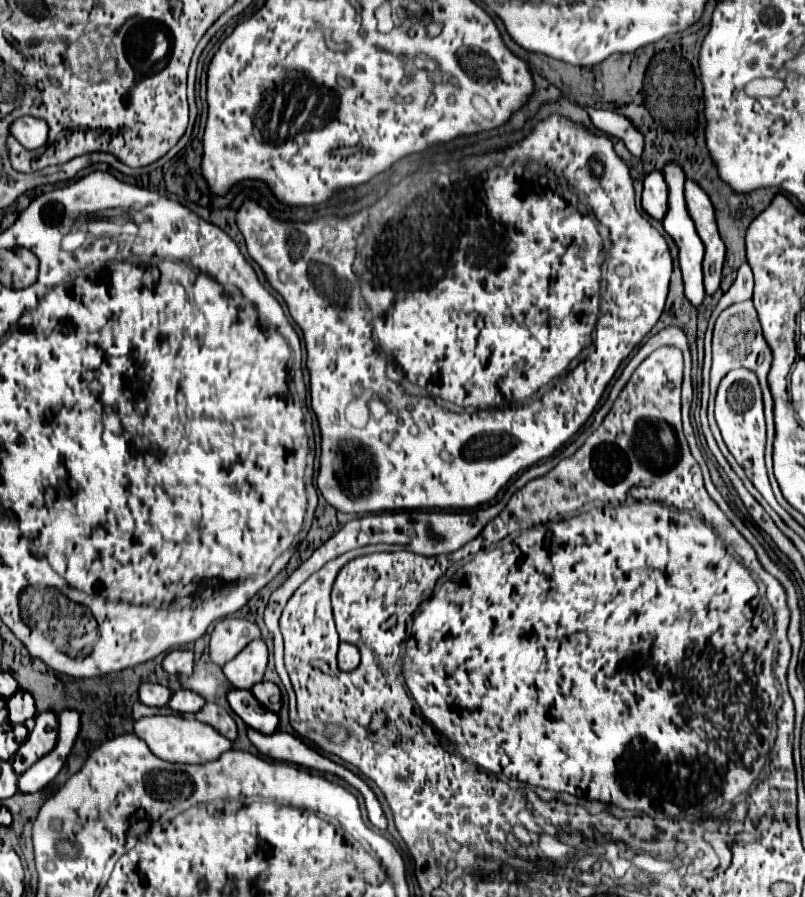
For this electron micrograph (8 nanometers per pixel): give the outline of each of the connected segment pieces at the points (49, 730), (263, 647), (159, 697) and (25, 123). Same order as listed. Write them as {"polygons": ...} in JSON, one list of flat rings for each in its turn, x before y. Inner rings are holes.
{"polygons":[[[47,710,35,716,35,728,29,734,29,738,25,740,25,744,17,750,17,756,13,756,13,770,17,774,27,772,37,760,41,760,43,756,47,756,57,742,57,714]],[[259,638,247,644,247,648,239,652,231,662,227,662,223,666,223,674,235,688,251,690,253,684,263,680,263,672,267,668,268,660,267,644]],[[141,684,139,688,139,700,145,706,167,706,171,698,171,690,161,684]],[[23,116,21,120,13,122,11,134,27,148,27,150,35,150,41,148,47,142,47,124,43,120,31,118,31,116]]]}

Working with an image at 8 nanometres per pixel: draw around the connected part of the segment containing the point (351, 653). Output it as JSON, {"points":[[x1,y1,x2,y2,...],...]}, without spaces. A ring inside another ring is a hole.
{"points":[[341,642,337,658,339,658,339,668,341,670,353,670,353,668,359,666,359,650,353,644]]}

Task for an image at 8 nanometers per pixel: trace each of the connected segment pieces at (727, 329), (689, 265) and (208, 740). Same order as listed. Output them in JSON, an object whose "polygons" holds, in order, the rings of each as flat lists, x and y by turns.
{"polygons":[[[745,300,745,302,737,302,731,304,729,308,725,308,717,322,715,322,715,332,713,332,713,368,711,368,711,398,709,398,709,424,713,426,713,432,717,432,717,424,713,418,713,400,715,400,715,390,721,382,721,378,733,370,733,368,753,368,753,372,757,372,757,378,761,380,763,386,763,404,765,404,765,418,767,418,767,436,769,442,775,436,775,424,773,424,773,396,769,390,769,382,767,376,771,372,771,362,773,362,773,354,771,348,767,344,767,340,763,338,761,332,761,324,753,306,753,300]],[[667,162,665,168,663,168,663,176,665,176,665,182,669,186,669,210,667,210,665,218,663,218,663,228,675,240,675,244,679,246,679,262,681,262,681,272,683,272,683,282,685,282,685,296,687,296,687,300,693,306,699,306,701,300,703,300,703,296,705,296,705,290,703,290,703,272,701,272,703,244,701,244,701,238,699,238,699,234,695,230,693,218,689,216,687,206,685,206,685,196,683,196,685,174,683,174,683,168,677,162]],[[149,716,135,722,135,734,147,742,153,754,167,762,191,762,205,764,217,760,225,750,231,750,231,742,221,736,213,726,201,724,199,720,187,720,181,716]]]}

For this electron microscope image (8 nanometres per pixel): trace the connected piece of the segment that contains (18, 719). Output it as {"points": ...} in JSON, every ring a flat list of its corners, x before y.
{"points":[[19,690,9,698,9,722,23,724,35,716,35,700,27,690]]}

